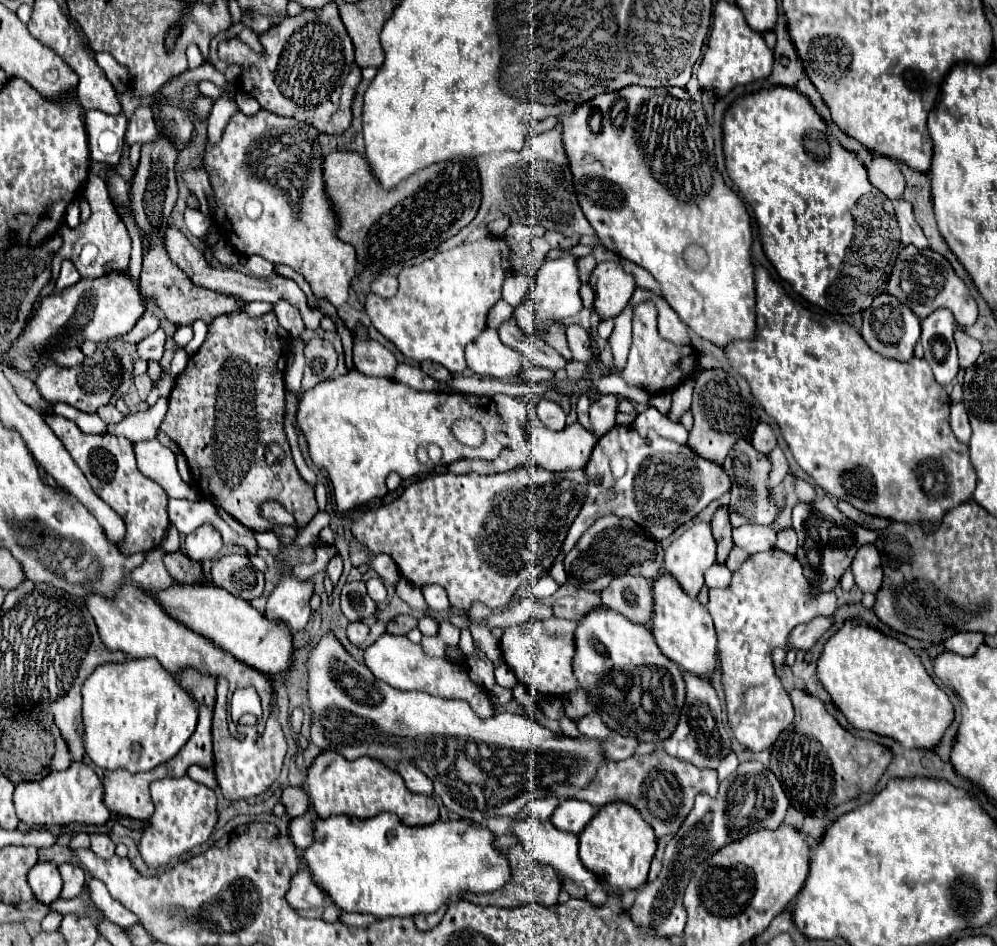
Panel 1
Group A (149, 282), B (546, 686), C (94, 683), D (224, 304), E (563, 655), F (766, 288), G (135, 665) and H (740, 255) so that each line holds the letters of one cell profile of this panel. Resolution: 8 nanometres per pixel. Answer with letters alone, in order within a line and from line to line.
A D
B E
C G
F
H

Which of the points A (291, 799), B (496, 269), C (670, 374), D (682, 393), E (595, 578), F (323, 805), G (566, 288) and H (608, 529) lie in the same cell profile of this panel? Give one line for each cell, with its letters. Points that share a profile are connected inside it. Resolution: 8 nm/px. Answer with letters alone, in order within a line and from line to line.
A
B
C
D
E H
F
G

